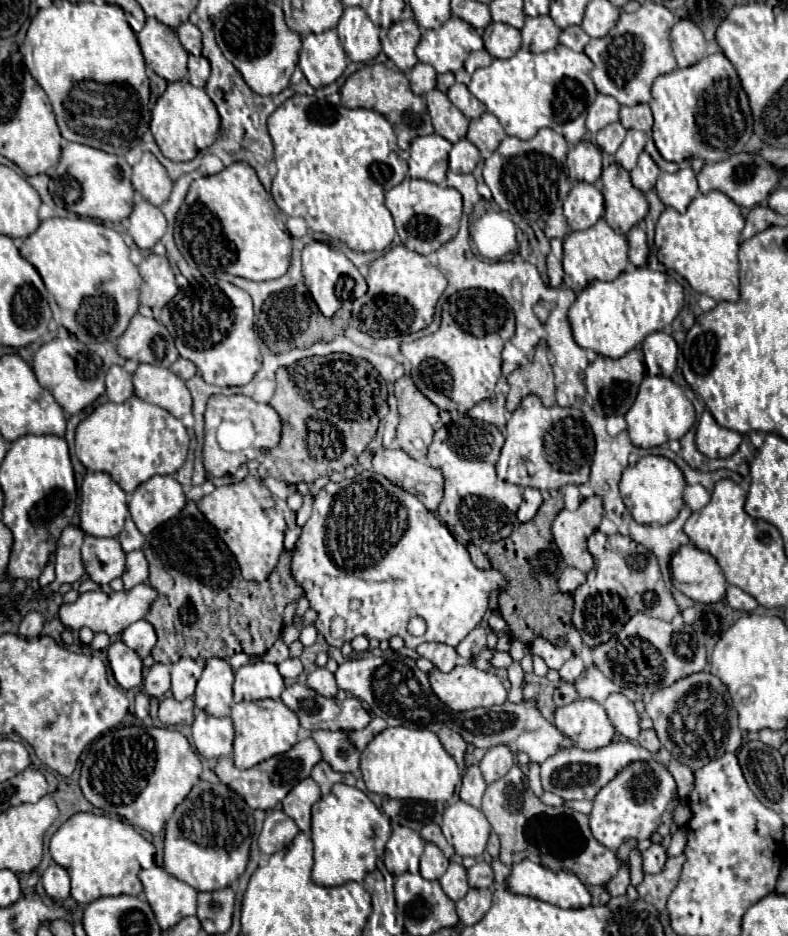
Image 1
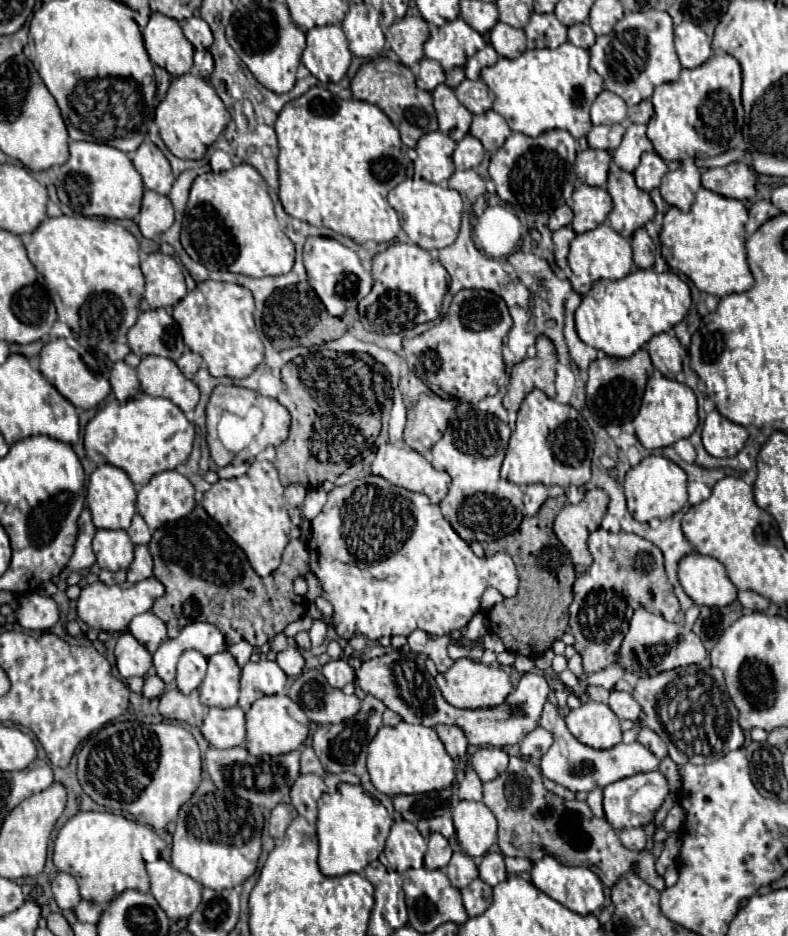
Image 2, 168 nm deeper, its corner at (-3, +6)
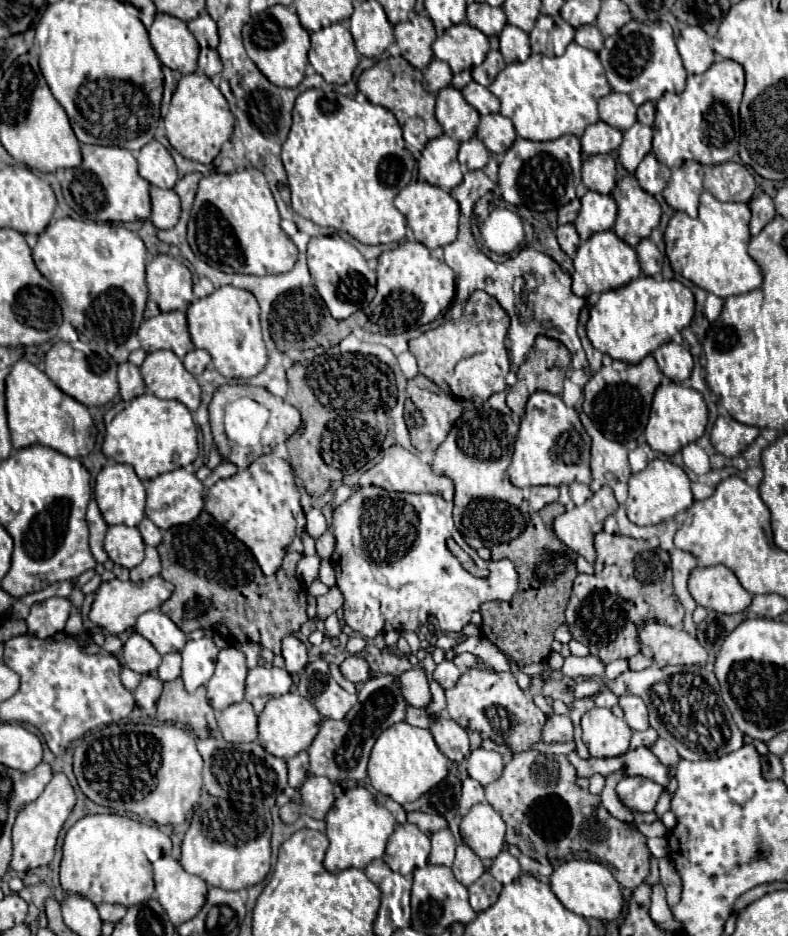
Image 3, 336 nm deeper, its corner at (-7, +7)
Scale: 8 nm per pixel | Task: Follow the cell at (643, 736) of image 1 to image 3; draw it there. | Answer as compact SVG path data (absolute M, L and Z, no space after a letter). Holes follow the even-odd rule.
M658 739L654 745L652 745L652 753L660 759L660 763L664 763L666 767L676 767L678 761L680 761L680 755L676 751L676 747L666 741L666 739Z

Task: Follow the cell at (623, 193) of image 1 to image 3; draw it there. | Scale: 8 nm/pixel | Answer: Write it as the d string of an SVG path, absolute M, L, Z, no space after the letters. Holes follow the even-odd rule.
M624 177L616 183L612 197L618 205L616 235L630 247L636 247L660 223L662 209L658 201L646 193L634 177Z

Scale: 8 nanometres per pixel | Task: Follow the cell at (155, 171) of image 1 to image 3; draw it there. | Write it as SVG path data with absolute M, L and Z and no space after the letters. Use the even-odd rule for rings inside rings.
M156 139L146 143L140 149L136 159L138 159L138 173L150 185L156 185L160 189L172 189L174 183L178 181L176 163L174 163L170 151Z

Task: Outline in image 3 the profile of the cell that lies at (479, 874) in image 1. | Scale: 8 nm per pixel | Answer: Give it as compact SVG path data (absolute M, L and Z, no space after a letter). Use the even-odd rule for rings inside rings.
M502 851L502 853L494 859L490 873L494 875L494 879L498 879L500 883L506 885L506 883L514 881L514 879L522 873L522 869L520 869L518 859L516 859L514 855L510 855L510 851Z

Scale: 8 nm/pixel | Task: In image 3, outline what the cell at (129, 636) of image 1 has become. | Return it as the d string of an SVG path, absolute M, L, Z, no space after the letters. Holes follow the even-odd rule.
M160 609L146 611L144 615L140 615L138 623L134 625L134 631L144 635L160 655L180 653L188 641L186 633L182 633L176 623Z

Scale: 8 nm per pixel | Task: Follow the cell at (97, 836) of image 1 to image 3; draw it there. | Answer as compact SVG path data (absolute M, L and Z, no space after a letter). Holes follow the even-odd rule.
M86 815L64 837L60 885L94 905L120 903L126 907L148 901L154 893L152 865L140 849L140 823L124 815Z

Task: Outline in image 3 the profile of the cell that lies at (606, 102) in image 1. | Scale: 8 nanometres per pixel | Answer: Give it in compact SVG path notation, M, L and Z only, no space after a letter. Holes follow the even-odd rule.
M612 91L610 95L602 97L598 101L598 113L604 123L620 131L630 129L636 123L636 105L624 93Z

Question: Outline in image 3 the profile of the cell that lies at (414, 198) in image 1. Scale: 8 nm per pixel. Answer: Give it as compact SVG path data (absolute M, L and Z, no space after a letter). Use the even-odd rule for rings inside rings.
M422 179L412 181L406 185L394 199L396 209L406 217L408 227L412 229L414 237L426 245L428 249L444 247L456 239L458 233L458 217L460 217L460 205L452 199L452 195L440 187L434 187Z

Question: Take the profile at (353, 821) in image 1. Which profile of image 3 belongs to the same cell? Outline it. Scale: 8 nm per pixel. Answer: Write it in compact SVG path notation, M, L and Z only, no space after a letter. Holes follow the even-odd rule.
M364 787L346 789L326 815L326 835L330 847L326 851L324 867L328 871L344 871L348 867L364 869L370 861L380 859L384 855L386 841L392 835L394 827L396 821L392 813L382 803L378 803L370 791L366 791Z

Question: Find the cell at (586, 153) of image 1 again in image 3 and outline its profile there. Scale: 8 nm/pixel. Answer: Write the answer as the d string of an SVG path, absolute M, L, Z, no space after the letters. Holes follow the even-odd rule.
M592 155L582 165L582 183L596 193L610 195L616 187L616 161L612 155Z

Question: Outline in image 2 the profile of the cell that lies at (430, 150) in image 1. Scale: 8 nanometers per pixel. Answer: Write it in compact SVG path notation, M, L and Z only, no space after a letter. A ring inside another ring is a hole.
M440 130L424 134L416 146L418 158L414 160L414 172L428 182L442 184L454 172L452 164L454 146L456 142L448 134L442 134Z

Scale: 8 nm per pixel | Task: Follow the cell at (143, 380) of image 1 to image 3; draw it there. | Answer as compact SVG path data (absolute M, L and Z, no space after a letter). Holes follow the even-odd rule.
M154 351L146 355L140 367L148 393L158 399L176 399L188 409L196 411L200 405L200 385L188 373L178 357L170 351Z

